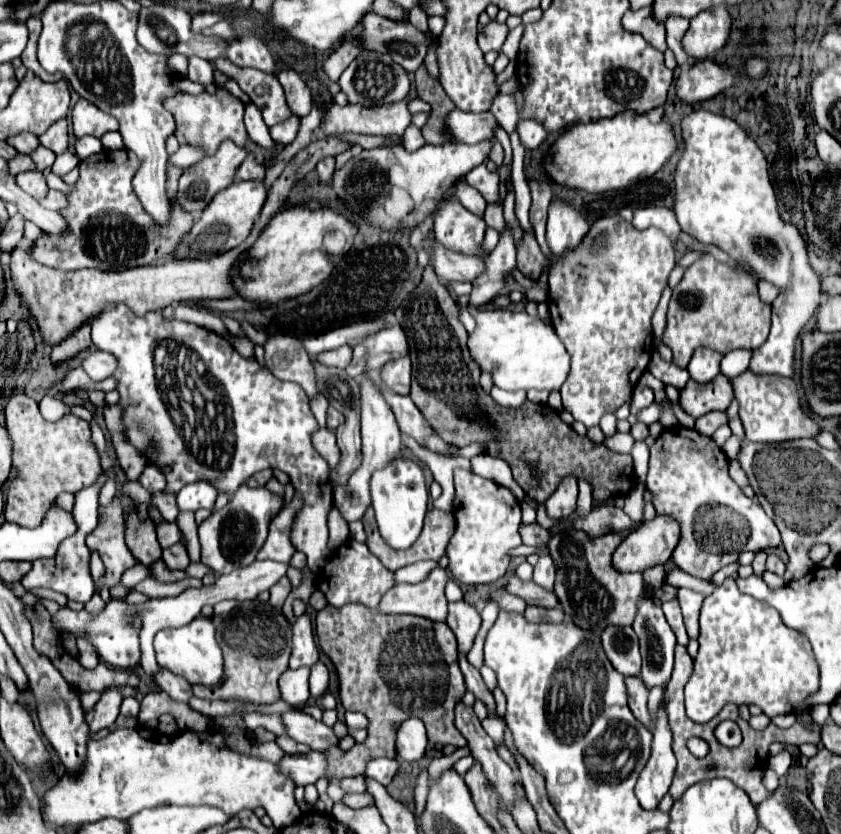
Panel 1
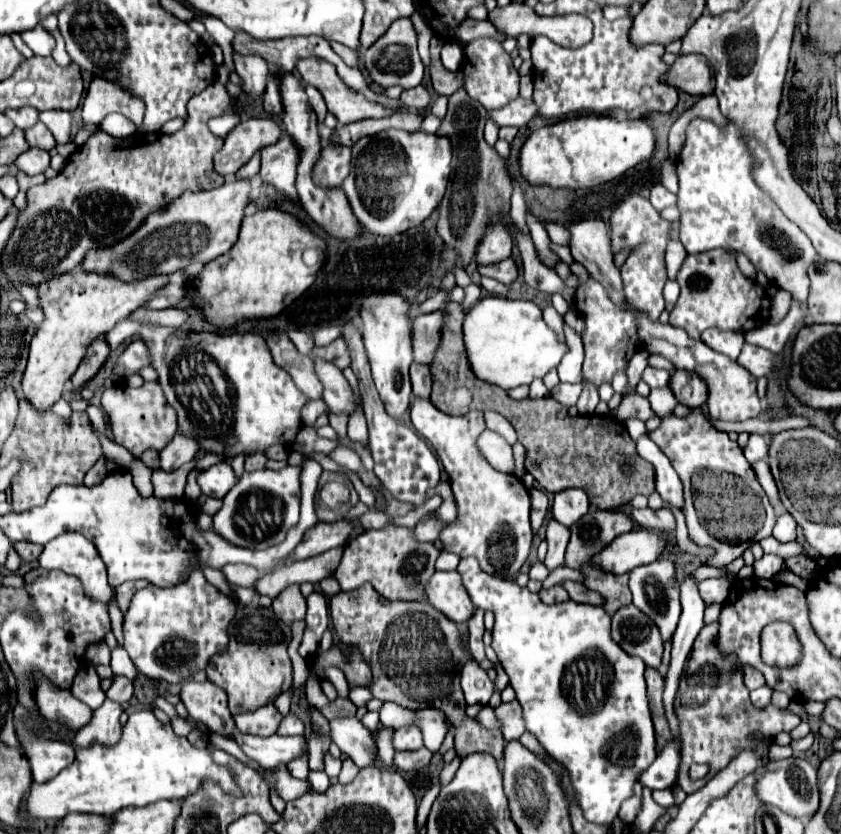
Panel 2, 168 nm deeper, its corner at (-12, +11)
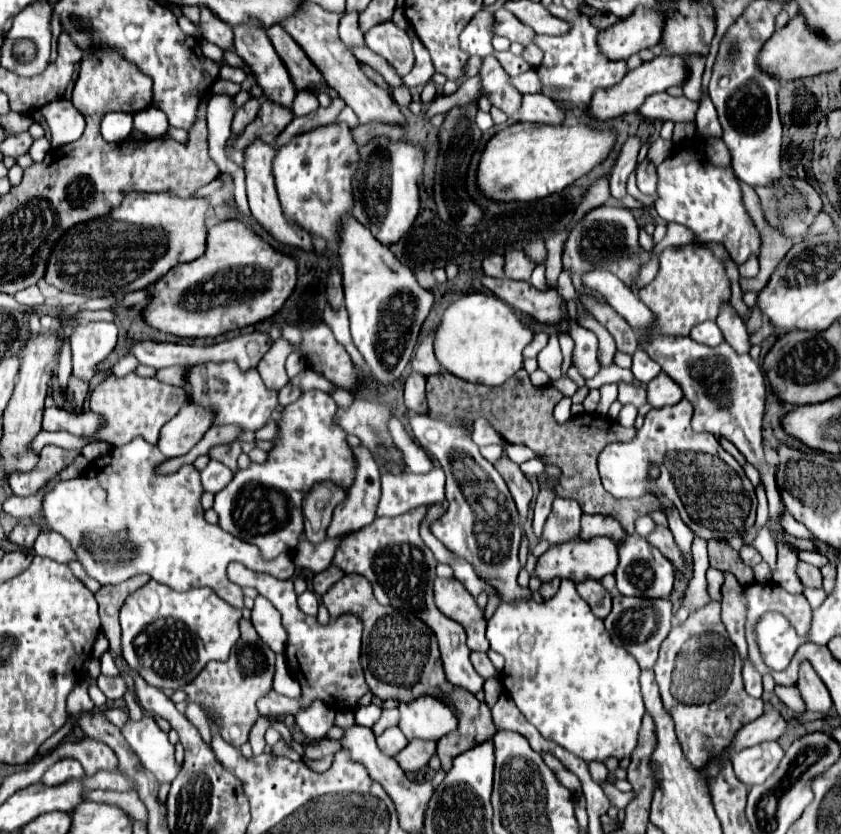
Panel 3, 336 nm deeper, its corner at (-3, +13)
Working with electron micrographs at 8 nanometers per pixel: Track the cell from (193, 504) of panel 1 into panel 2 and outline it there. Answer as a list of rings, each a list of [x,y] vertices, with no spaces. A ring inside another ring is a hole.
[[[222,461],[218,465],[212,465],[198,477],[198,485],[204,495],[222,499],[234,485],[236,485],[236,473],[230,467],[228,461]]]

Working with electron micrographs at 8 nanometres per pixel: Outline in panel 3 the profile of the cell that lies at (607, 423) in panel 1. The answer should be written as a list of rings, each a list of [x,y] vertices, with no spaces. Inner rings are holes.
[[[567,319],[569,335],[575,341],[573,349],[573,363],[579,367],[579,373],[585,379],[593,379],[599,373],[599,361],[597,361],[597,337],[595,333],[579,327],[573,319]]]

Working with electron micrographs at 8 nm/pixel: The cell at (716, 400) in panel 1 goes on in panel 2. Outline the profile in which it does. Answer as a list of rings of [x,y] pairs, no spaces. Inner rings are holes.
[[[674,371],[670,381],[668,381],[668,387],[672,389],[674,397],[678,399],[678,403],[694,409],[694,407],[700,407],[706,403],[706,397],[708,397],[708,387],[706,383],[694,375],[694,373],[688,373],[688,371]]]

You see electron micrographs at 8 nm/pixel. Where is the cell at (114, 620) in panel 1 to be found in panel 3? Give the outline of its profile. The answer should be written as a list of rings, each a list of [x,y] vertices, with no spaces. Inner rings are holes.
[[[149,581],[125,599],[121,607],[121,649],[123,659],[149,685],[161,691],[183,689],[207,661],[225,661],[239,639],[241,611],[219,599],[209,587],[195,587],[185,593]]]

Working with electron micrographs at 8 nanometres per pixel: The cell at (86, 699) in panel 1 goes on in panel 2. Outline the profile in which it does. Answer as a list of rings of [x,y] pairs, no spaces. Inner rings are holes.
[[[112,675],[112,685],[110,689],[106,691],[106,697],[110,701],[116,701],[120,705],[128,703],[128,699],[132,697],[134,693],[134,687],[132,687],[132,681],[128,681],[124,675]]]

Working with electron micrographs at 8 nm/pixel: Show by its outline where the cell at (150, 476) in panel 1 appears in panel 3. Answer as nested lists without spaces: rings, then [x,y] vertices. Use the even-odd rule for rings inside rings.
[[[185,403],[181,411],[161,429],[157,447],[165,455],[165,459],[179,457],[183,453],[189,453],[201,441],[209,427],[211,411]]]

